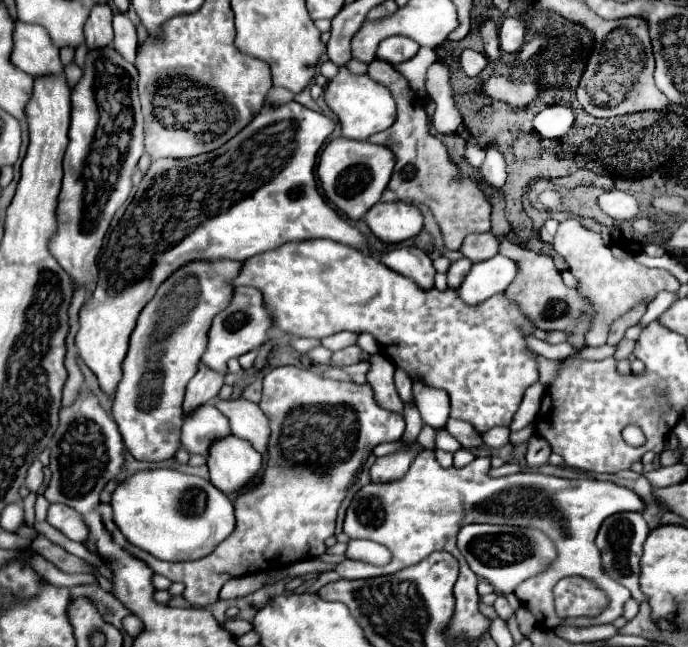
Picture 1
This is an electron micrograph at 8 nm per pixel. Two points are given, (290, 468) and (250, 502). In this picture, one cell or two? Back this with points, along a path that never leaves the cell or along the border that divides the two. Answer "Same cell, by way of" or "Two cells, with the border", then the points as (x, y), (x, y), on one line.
Same cell, by way of (270, 483)

